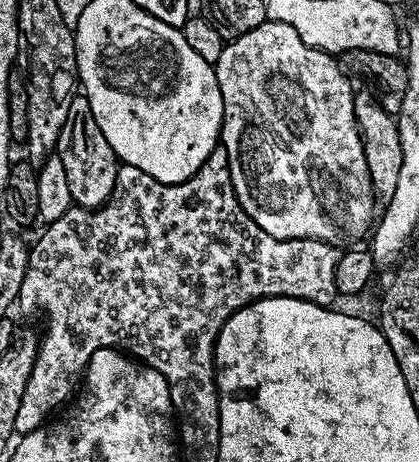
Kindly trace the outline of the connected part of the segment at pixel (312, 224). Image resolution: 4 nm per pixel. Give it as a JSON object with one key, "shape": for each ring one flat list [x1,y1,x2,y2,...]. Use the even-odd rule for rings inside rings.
{"shape":[[268,21,257,25,257,29,230,40,224,46,221,57,213,65,223,102,221,145,227,151,227,168,231,171,231,184,241,209,245,209,247,216,253,221,257,221,257,225,261,225,261,229,265,229,265,233,269,233,269,237,315,239,341,247,360,242,359,239,365,233,367,235,370,232,373,220,376,218,375,199,377,200,377,195,371,186,371,174,367,168,361,123,357,118,357,99,355,103,355,95,351,92,350,81,352,82,352,80,349,78,348,72,341,66,340,60,338,63,335,59,338,58,332,52,305,45,305,41,301,41,301,37,297,37,297,29,293,29,293,25]]}

